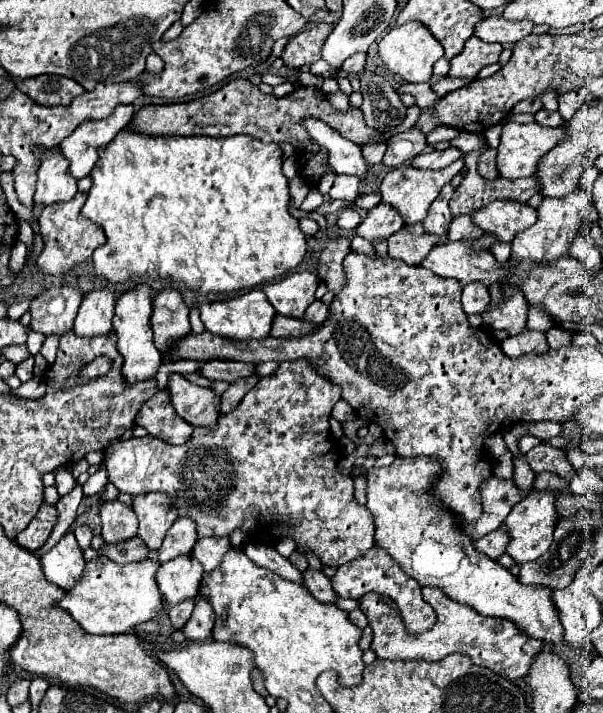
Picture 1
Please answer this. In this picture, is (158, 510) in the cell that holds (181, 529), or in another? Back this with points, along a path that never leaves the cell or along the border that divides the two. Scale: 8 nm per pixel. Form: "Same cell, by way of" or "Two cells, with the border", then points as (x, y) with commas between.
Two cells, with the border (154, 552), (158, 551), (166, 537), (166, 532), (168, 532), (172, 524), (179, 517)

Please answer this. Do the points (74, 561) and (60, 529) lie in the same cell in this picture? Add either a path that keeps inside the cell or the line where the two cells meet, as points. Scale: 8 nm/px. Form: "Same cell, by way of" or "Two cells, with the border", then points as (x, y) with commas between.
Two cells, with the border (40, 558), (46, 552), (52, 550), (60, 541), (60, 538), (68, 532)

